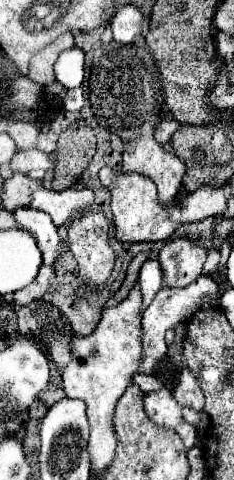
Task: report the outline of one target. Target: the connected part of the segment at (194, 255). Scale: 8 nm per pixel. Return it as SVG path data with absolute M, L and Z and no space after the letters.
M177 238L165 242L159 252L159 262L165 274L165 286L183 288L201 276L205 258L205 242L193 242L189 238Z

